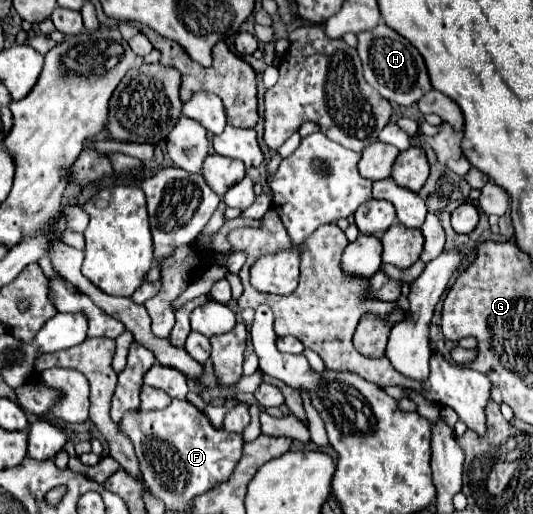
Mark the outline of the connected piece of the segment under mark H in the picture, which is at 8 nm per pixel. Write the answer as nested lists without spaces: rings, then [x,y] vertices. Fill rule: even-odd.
[[[380,23],[372,31],[364,31],[358,35],[358,45],[356,51],[362,59],[364,65],[364,77],[366,81],[388,101],[394,101],[402,107],[408,107],[416,103],[424,93],[432,89],[430,79],[428,79],[428,69],[424,65],[422,55],[418,49],[404,39],[400,33],[390,29],[388,25]]]

